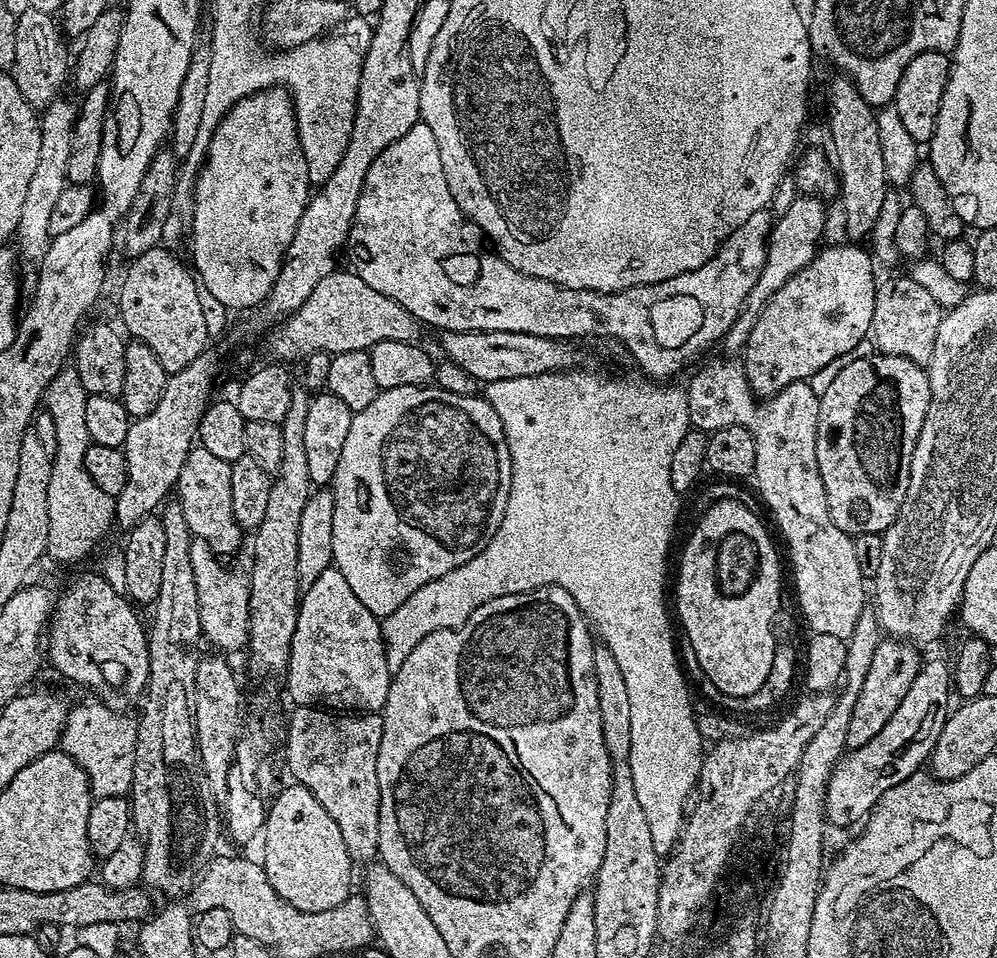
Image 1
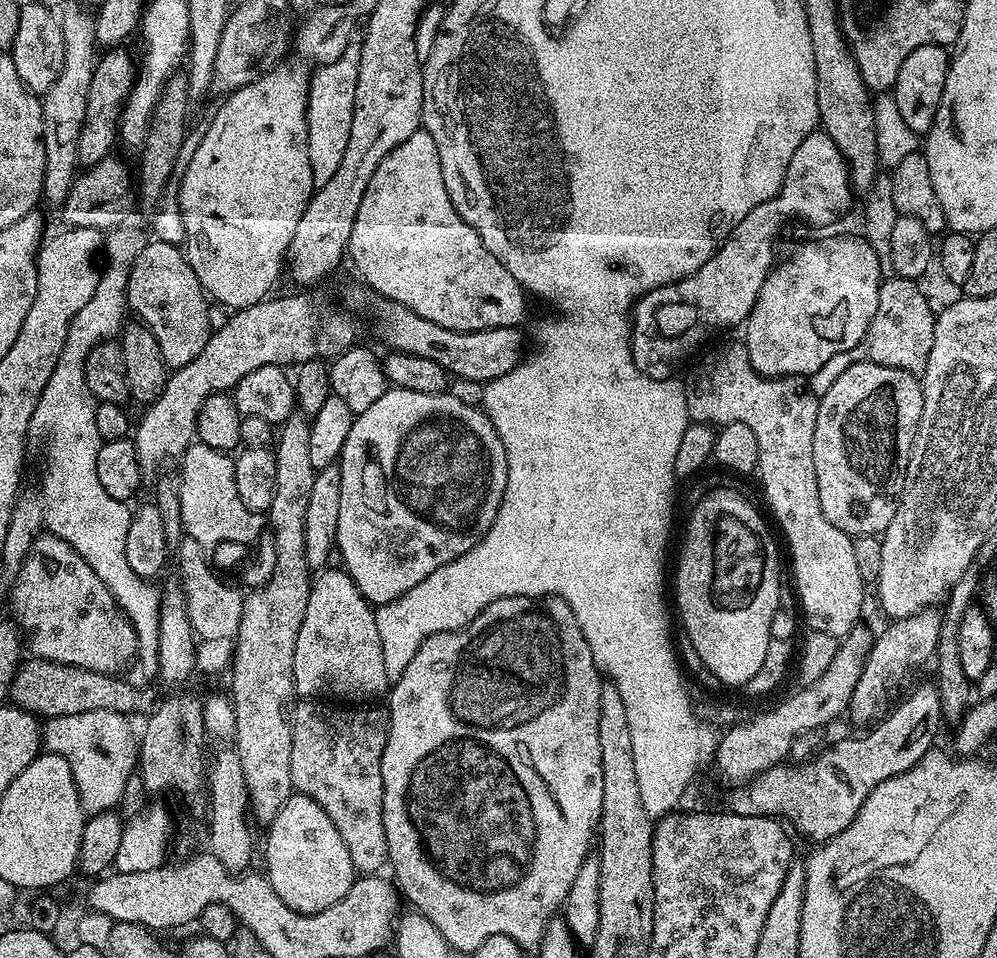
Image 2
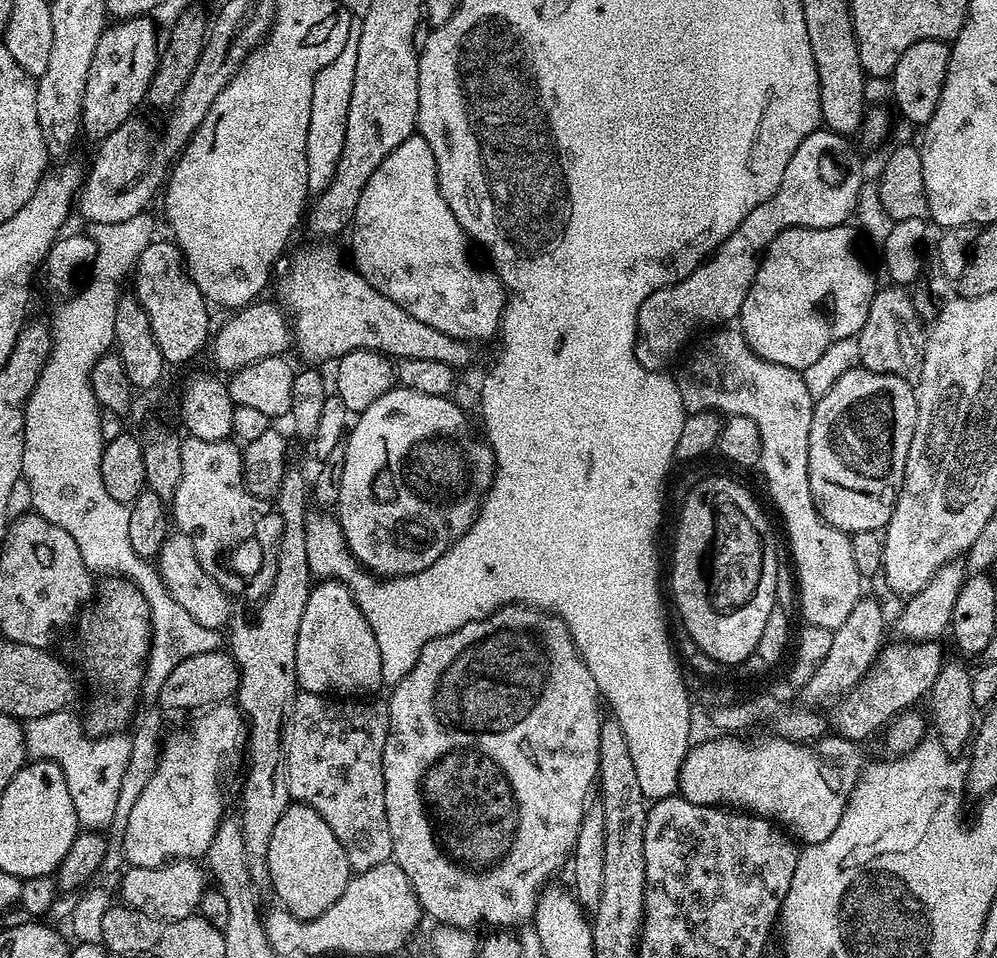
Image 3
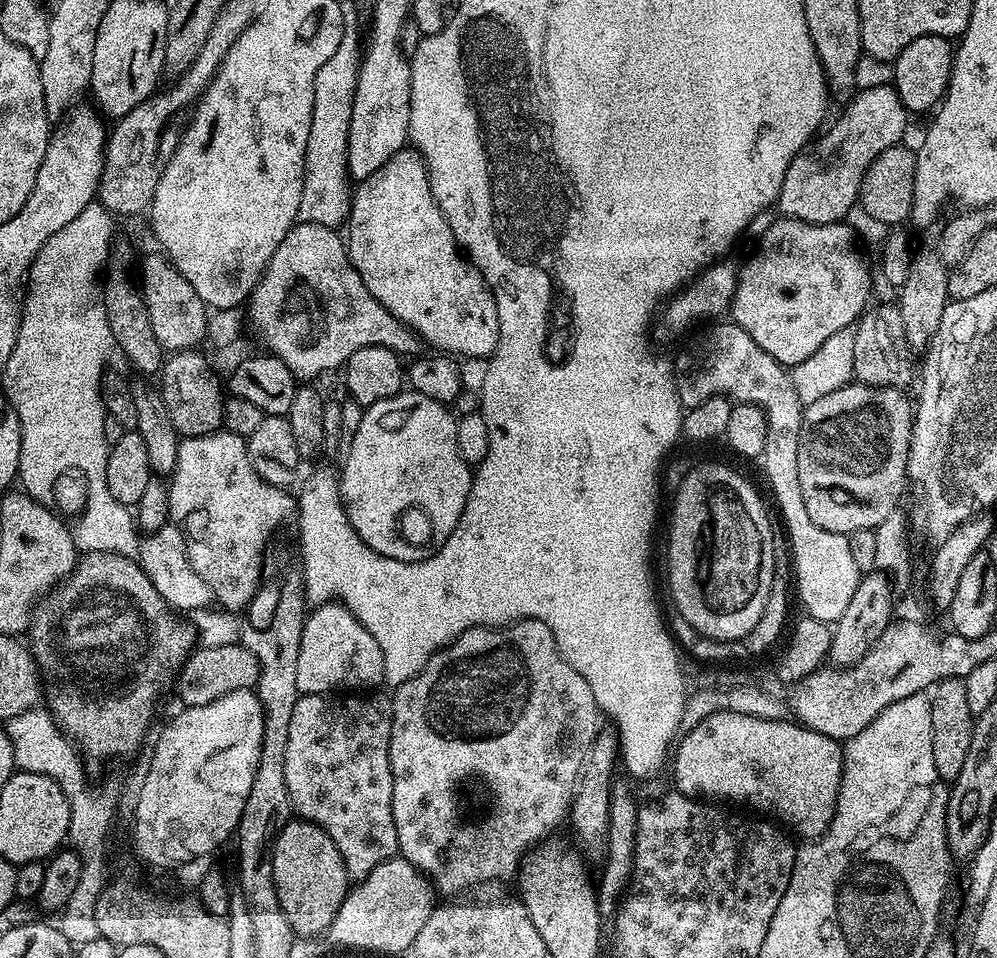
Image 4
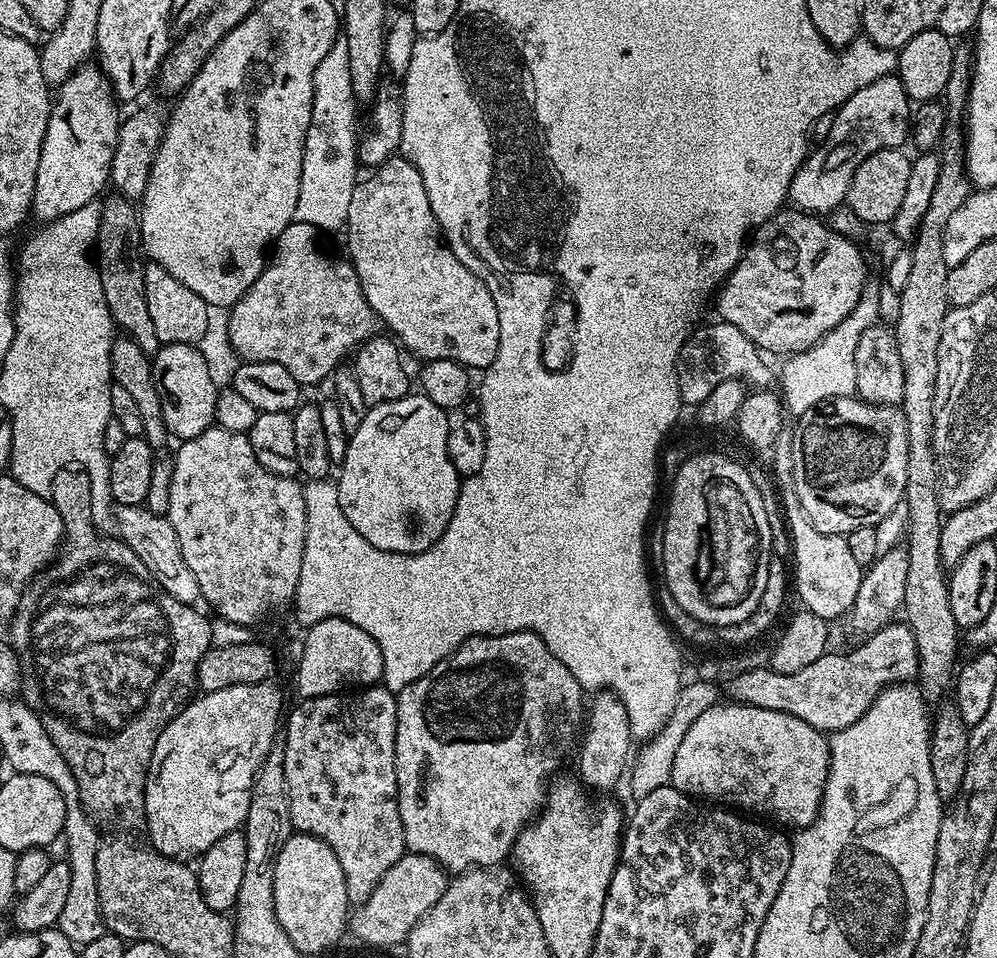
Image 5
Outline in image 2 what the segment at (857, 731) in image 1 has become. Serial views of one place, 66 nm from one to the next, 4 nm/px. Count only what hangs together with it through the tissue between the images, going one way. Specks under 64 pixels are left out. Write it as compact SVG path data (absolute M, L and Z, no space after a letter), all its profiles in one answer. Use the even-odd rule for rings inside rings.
M931 607L904 620L892 620L889 628L873 639L866 666L862 666L862 678L858 678L858 686L854 686L854 694L848 703L847 719L852 719L856 724L872 719L875 721L897 699L896 691L907 682L908 675L919 664L927 660L929 663L935 657L940 615L935 607Z

